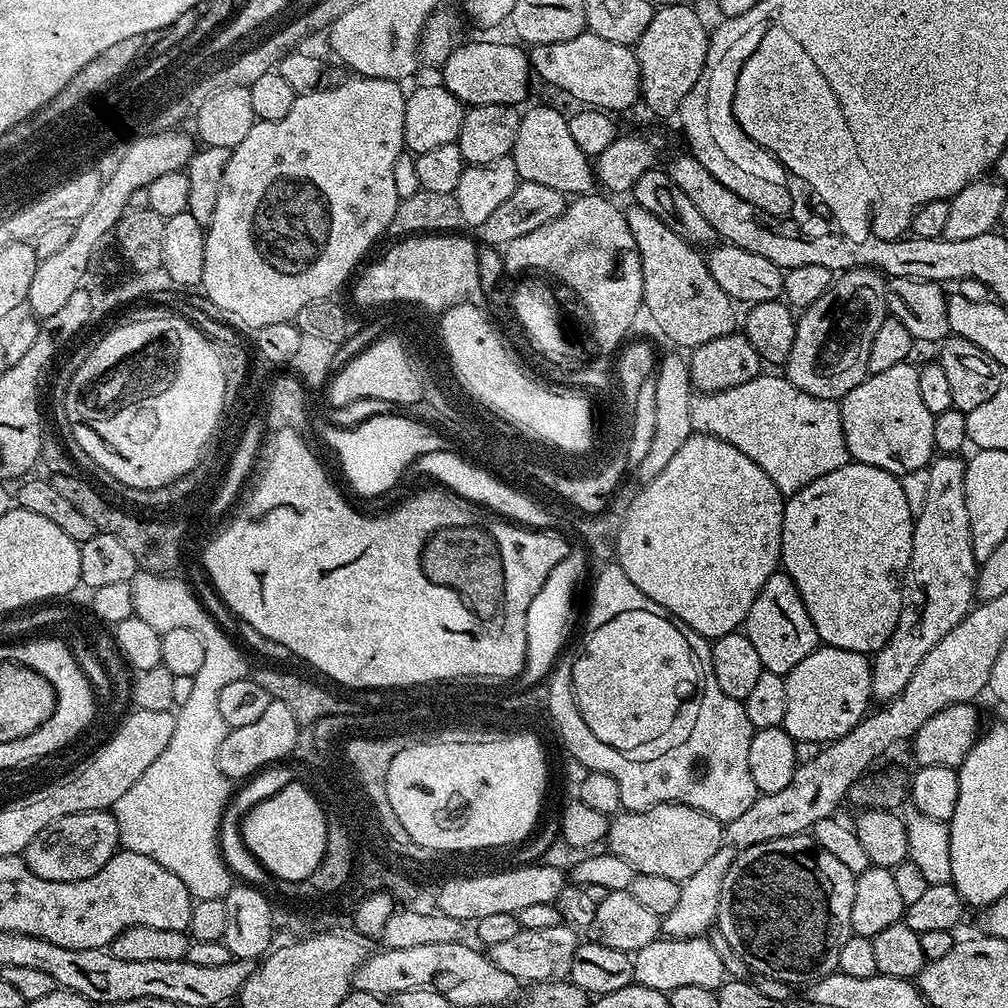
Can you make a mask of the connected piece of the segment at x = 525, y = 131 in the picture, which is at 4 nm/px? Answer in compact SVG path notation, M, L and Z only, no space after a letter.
M532 108L521 115L511 157L521 181L538 182L565 194L588 194L593 191L593 161L582 154L582 146L578 146L570 135L568 116L556 108Z

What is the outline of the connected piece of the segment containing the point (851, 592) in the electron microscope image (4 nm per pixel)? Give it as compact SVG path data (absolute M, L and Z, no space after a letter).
M850 462L785 499L780 563L798 586L806 614L827 647L874 654L888 641L900 617L902 577L910 562L913 523L901 481L878 466Z

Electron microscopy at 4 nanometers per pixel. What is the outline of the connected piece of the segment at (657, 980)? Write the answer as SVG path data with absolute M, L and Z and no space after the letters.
M704 936L685 940L657 938L654 942L642 946L634 954L632 975L635 983L666 993L673 992L678 986L706 986L717 989L726 979L717 951Z

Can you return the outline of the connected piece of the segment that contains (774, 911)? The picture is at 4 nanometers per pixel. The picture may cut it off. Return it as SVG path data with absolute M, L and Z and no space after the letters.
M808 834L787 836L786 838L778 838L770 842L762 842L758 846L750 846L730 866L730 870L722 882L718 928L726 936L733 949L748 963L751 971L756 976L778 978L779 980L785 980L787 984L793 986L799 986L800 983L803 985L805 982L813 980L821 980L826 974L837 971L838 954L842 954L842 946L846 946L848 939L854 935L852 923L850 922L850 910L854 910L856 877L857 873L846 870L846 866L842 862L838 862L838 858L834 858L834 854L830 854L827 850L822 850L822 846L818 846L816 841Z

